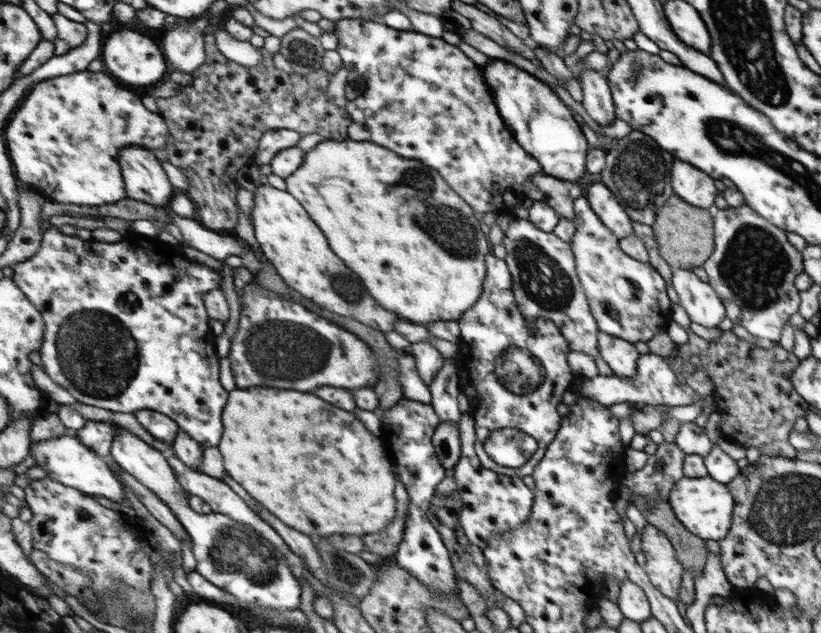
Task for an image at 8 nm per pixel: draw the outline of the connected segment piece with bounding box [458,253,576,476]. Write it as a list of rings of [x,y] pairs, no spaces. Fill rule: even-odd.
[[[490,253],[486,259],[487,278],[485,280],[484,292],[477,304],[471,310],[465,312],[458,320],[460,326],[460,343],[462,345],[461,367],[465,369],[463,382],[469,384],[465,390],[472,403],[472,413],[476,419],[476,451],[481,464],[492,472],[508,476],[530,476],[534,467],[542,460],[548,446],[561,431],[562,419],[566,416],[558,414],[558,404],[562,403],[562,396],[566,390],[570,390],[574,376],[570,370],[569,354],[570,344],[565,334],[549,318],[537,318],[534,324],[528,324],[517,299],[513,292],[513,275],[509,272],[505,260],[496,258]],[[500,428],[516,428],[537,440],[538,448],[528,459],[526,464],[518,468],[508,468],[497,465],[492,461],[484,450],[484,443],[490,437],[490,433]]]

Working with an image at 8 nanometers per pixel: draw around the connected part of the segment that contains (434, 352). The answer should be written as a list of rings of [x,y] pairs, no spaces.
[[[433,340],[411,343],[409,352],[416,358],[417,372],[426,385],[434,382],[441,368],[445,366],[445,356]]]

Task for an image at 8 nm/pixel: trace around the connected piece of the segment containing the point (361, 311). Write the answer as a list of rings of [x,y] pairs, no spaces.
[[[263,185],[255,193],[255,198],[257,238],[268,260],[276,266],[290,287],[327,310],[356,319],[383,333],[394,330],[395,324],[404,320],[400,315],[388,312],[376,304],[376,300],[368,294],[366,284],[332,250],[330,240],[326,238],[322,228],[314,222],[314,218],[293,193]]]

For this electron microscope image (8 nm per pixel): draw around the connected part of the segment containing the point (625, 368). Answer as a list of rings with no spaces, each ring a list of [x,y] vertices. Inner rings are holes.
[[[600,332],[598,355],[608,363],[614,375],[622,380],[634,380],[636,361],[640,354],[631,342]]]

